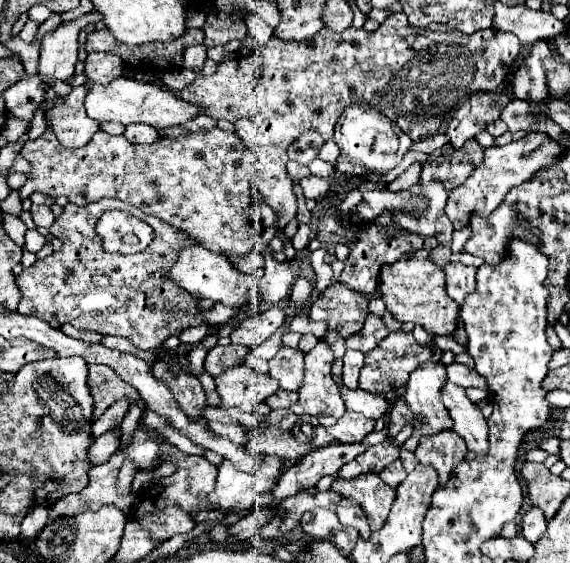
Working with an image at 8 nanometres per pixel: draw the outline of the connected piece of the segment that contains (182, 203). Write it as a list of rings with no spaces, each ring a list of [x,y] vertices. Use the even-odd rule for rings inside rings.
[[[221,128],[189,132],[179,138],[159,138],[153,144],[131,144],[125,136],[111,136],[99,130],[83,148],[65,148],[53,138],[53,130],[45,130],[37,140],[27,140],[21,148],[23,158],[31,164],[25,186],[19,190],[19,198],[25,200],[33,192],[57,198],[67,196],[71,204],[85,206],[101,198],[119,198],[141,208],[145,214],[157,216],[169,226],[185,232],[197,244],[209,248],[225,258],[245,258],[263,234],[263,224],[255,216],[255,200],[249,192],[251,154],[235,132]]]

